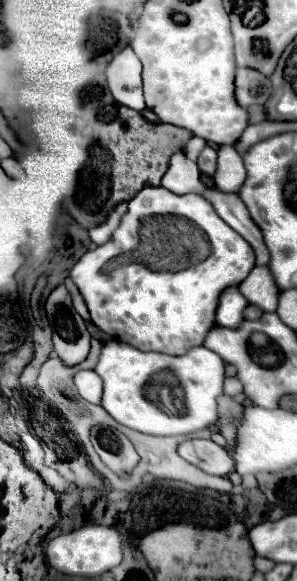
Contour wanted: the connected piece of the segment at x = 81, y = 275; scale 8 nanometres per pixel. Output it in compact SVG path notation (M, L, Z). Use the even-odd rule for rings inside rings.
M146 186L130 200L128 212L122 216L112 238L94 250L88 250L70 270L70 278L84 296L92 322L102 332L138 350L182 356L192 346L200 346L206 332L214 326L214 310L220 292L228 286L238 286L252 268L254 250L250 244L236 234L202 196L178 196L164 186ZM166 230L190 232L184 232L184 244L174 244L172 238L166 238ZM120 252L128 252L128 258L120 260Z

